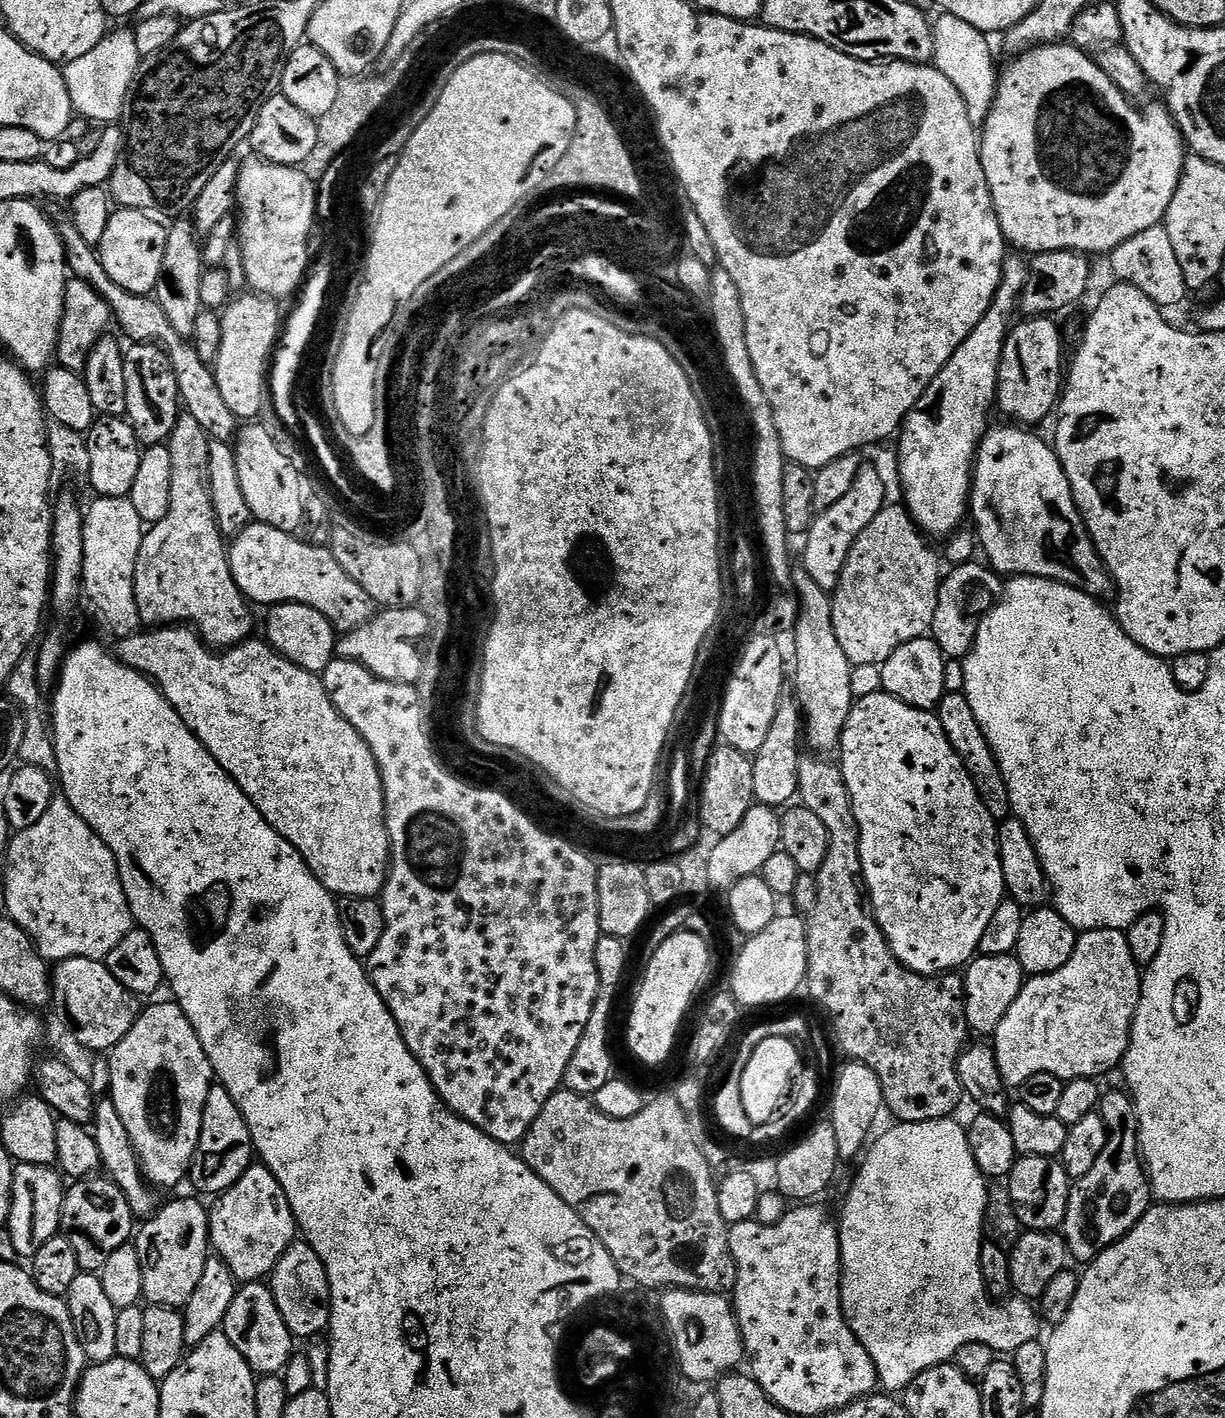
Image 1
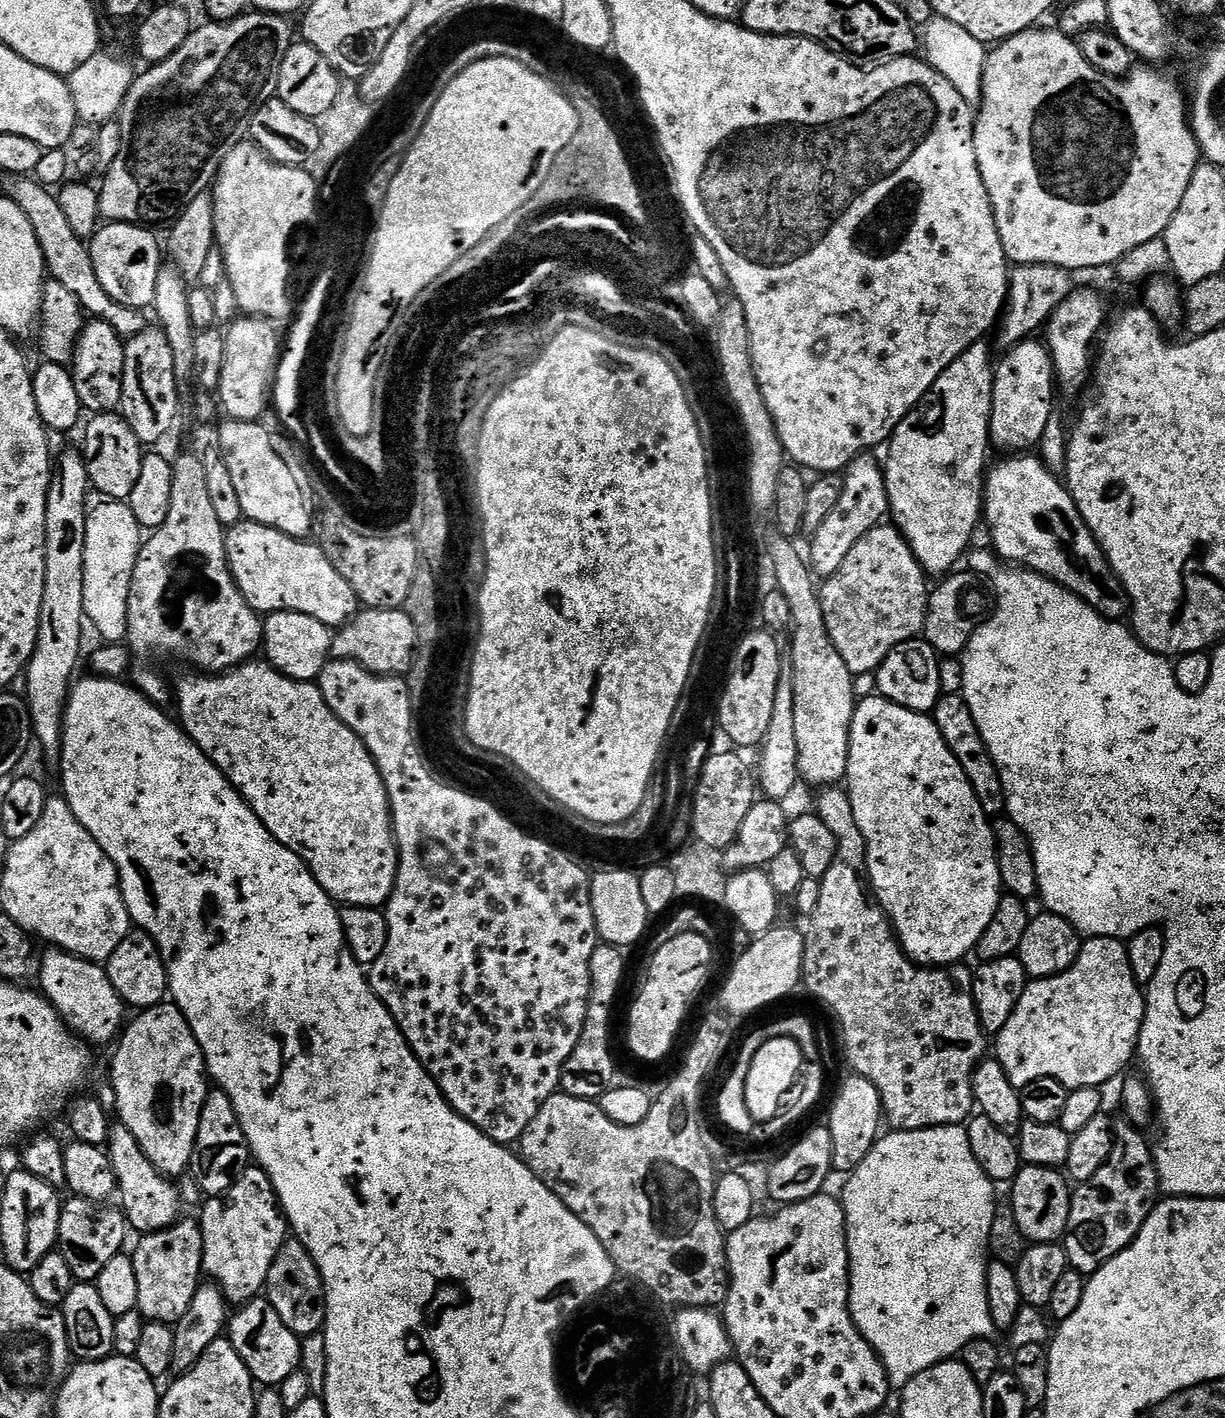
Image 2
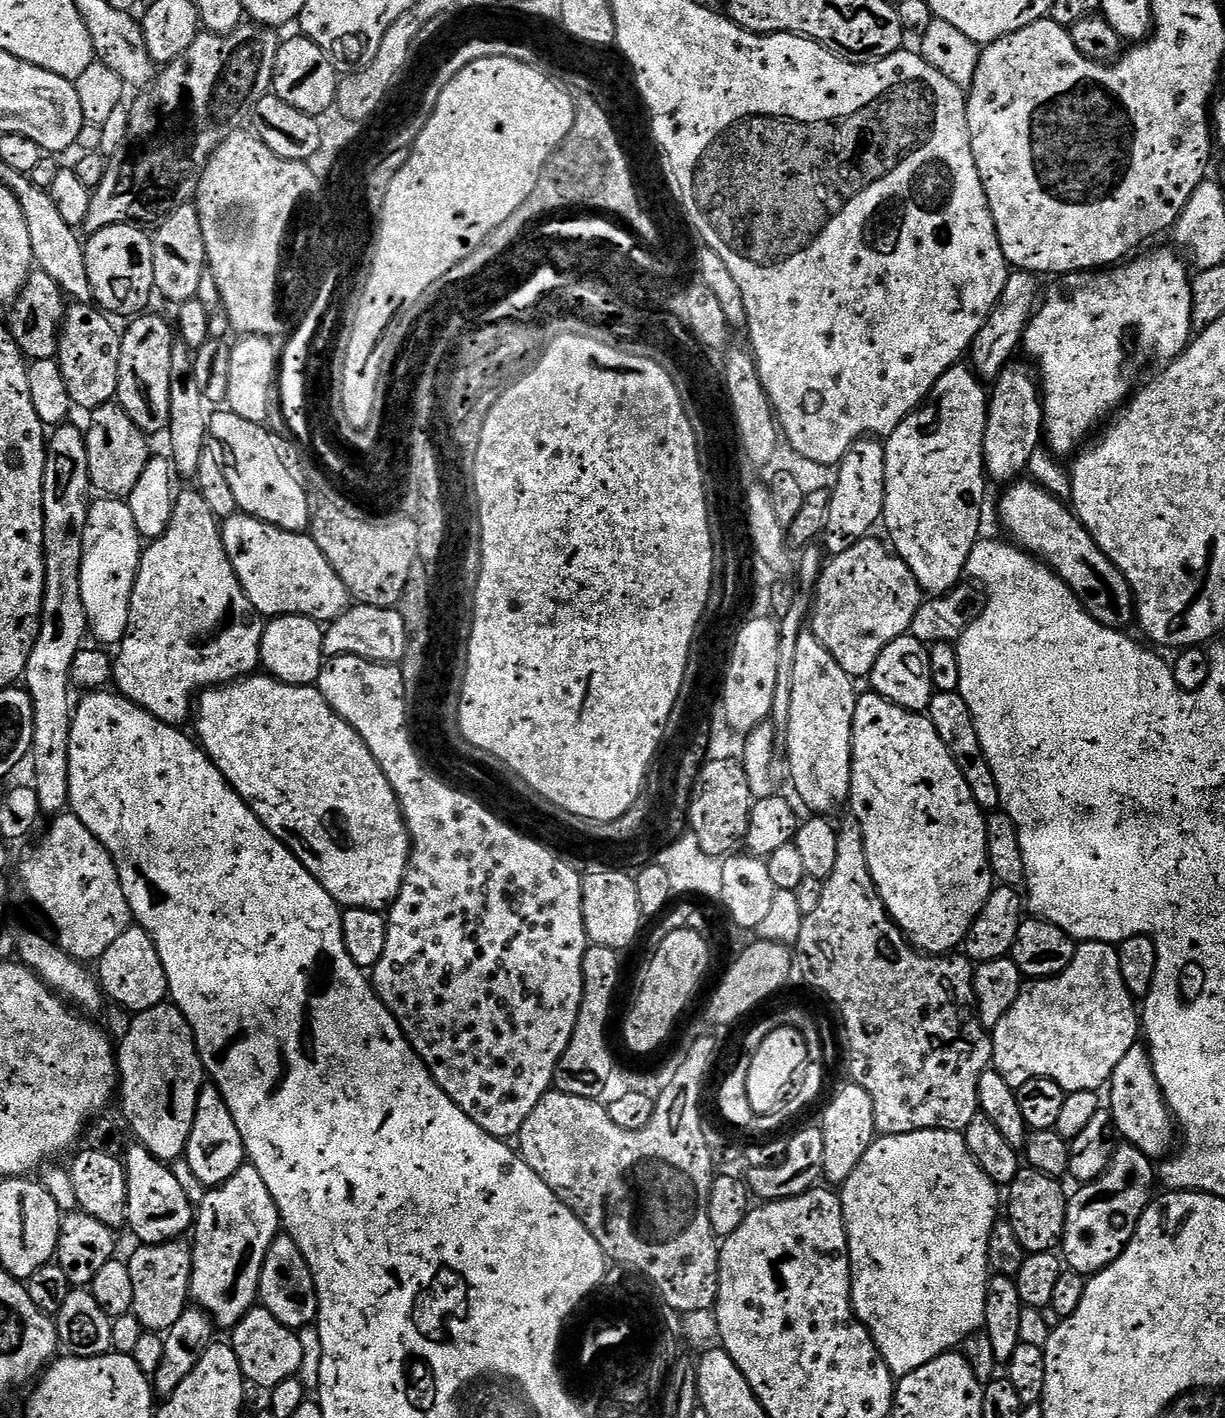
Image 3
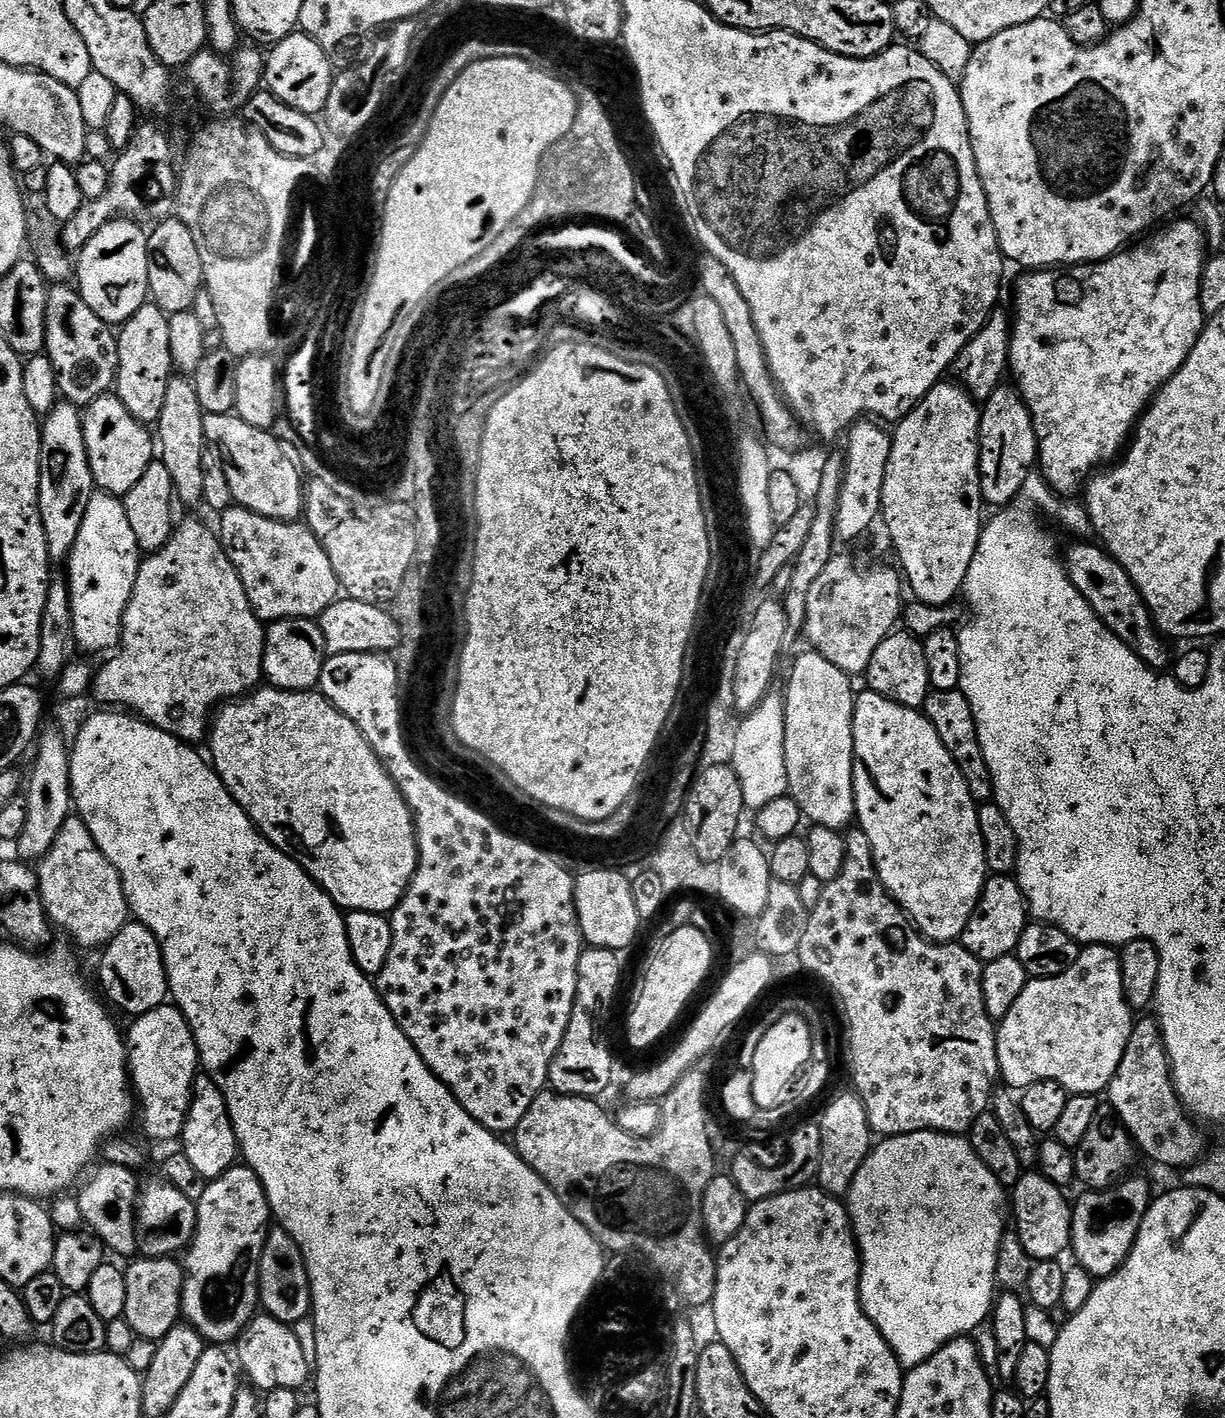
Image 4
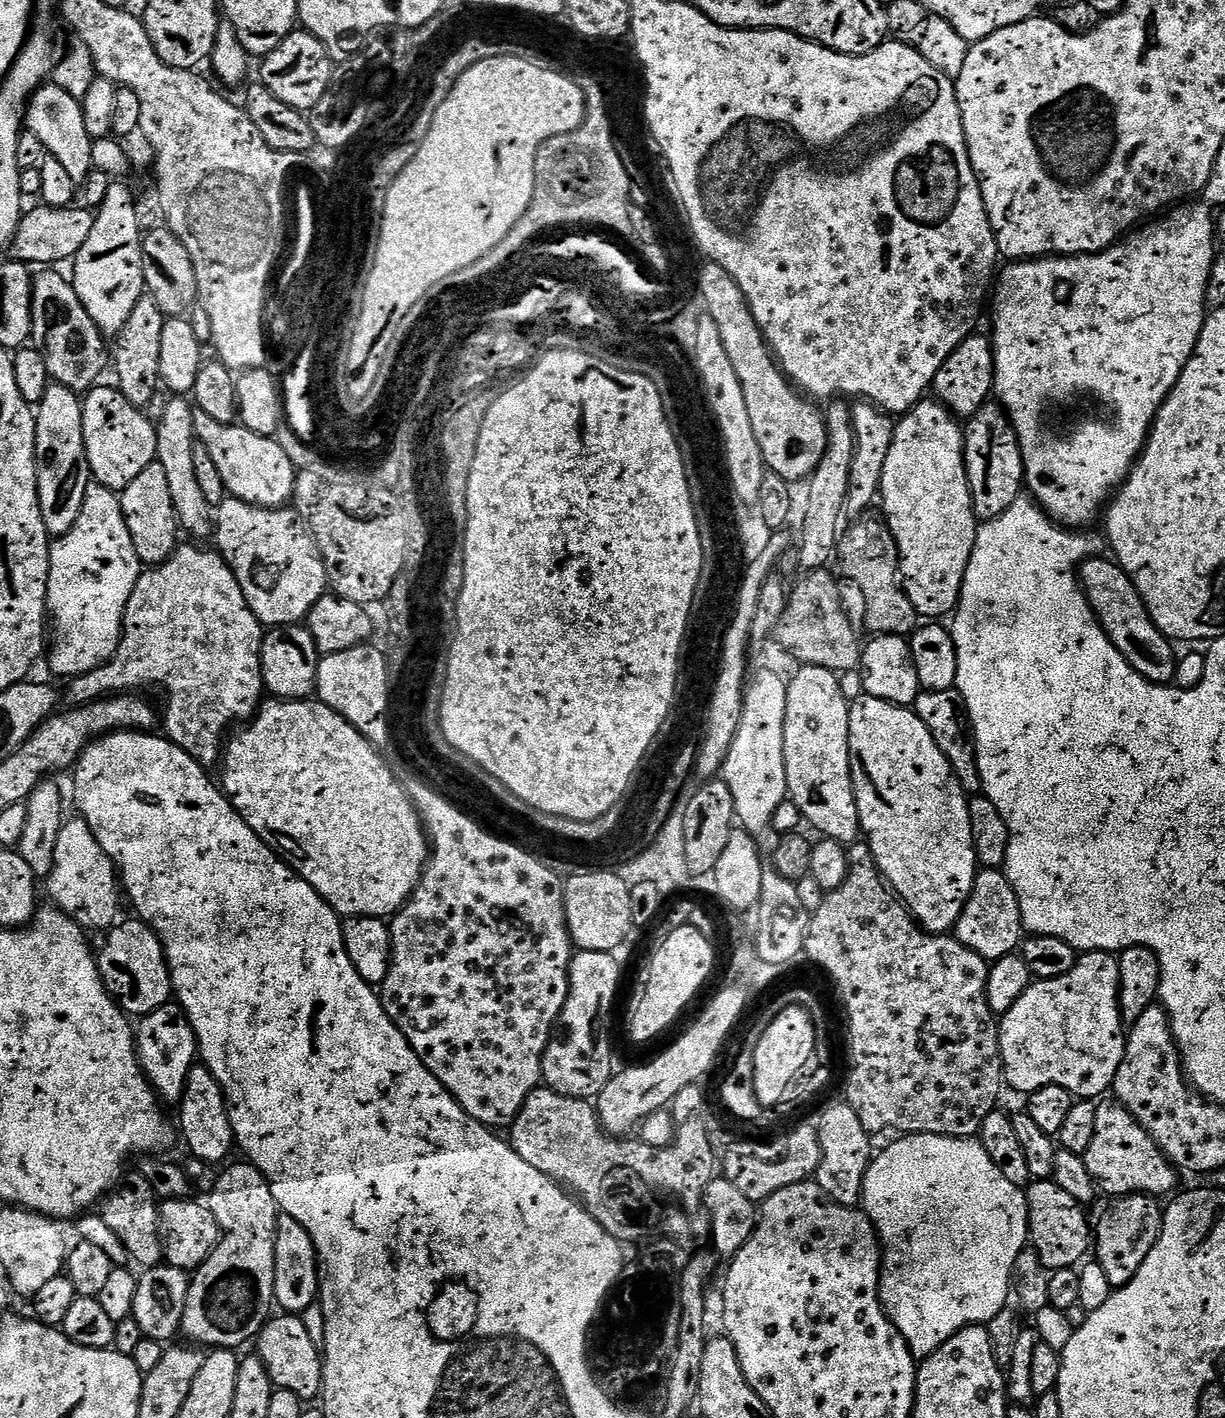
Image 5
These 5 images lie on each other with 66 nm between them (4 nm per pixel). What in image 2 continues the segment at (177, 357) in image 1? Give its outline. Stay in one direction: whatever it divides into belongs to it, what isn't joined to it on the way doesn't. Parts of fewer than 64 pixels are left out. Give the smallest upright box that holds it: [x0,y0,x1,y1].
[3,175,146,338]

